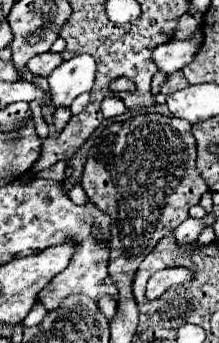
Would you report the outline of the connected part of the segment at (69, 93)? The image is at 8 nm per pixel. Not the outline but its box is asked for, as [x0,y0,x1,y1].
[50,55,96,107]

